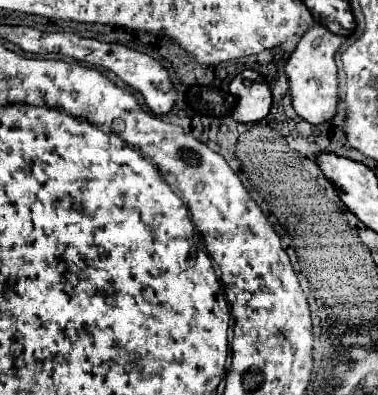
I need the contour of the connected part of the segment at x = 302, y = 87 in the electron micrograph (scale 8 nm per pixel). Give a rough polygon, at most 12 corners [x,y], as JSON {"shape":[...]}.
{"shape":[[313,24],[285,64],[295,112],[337,110],[341,36]]}

